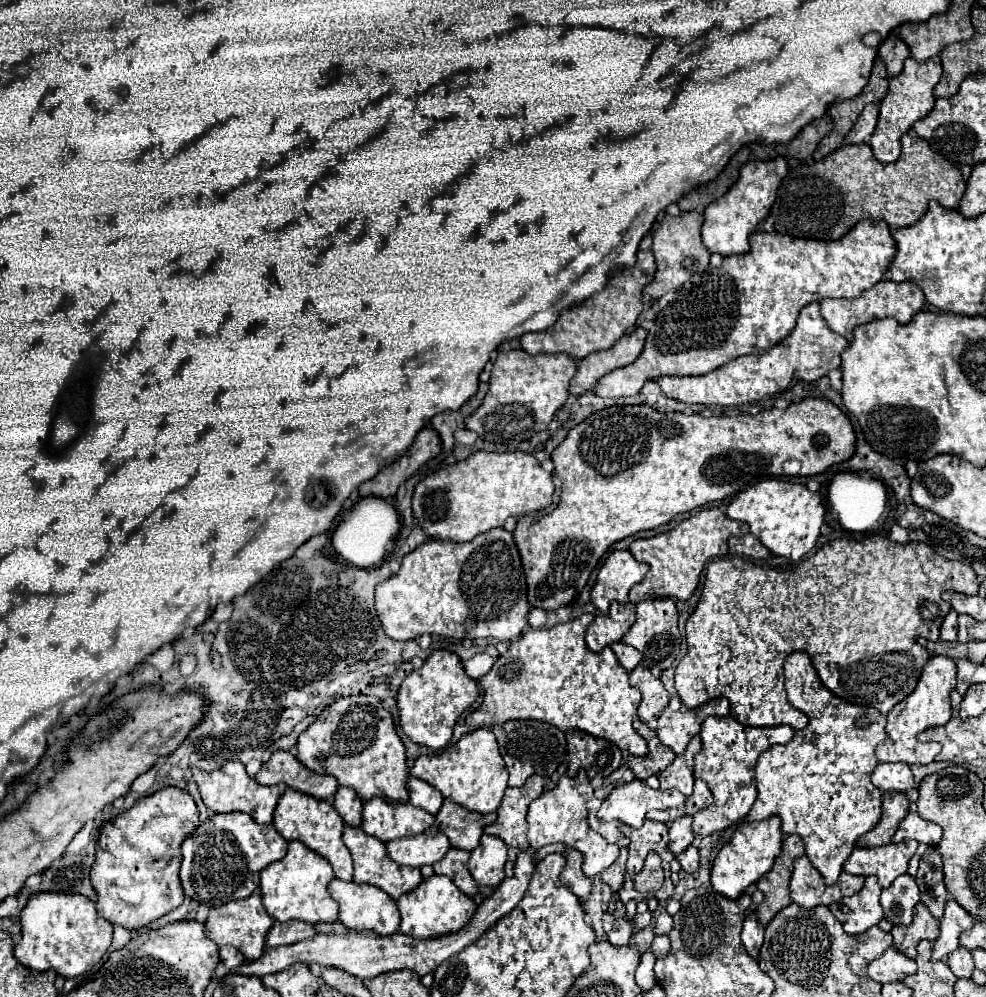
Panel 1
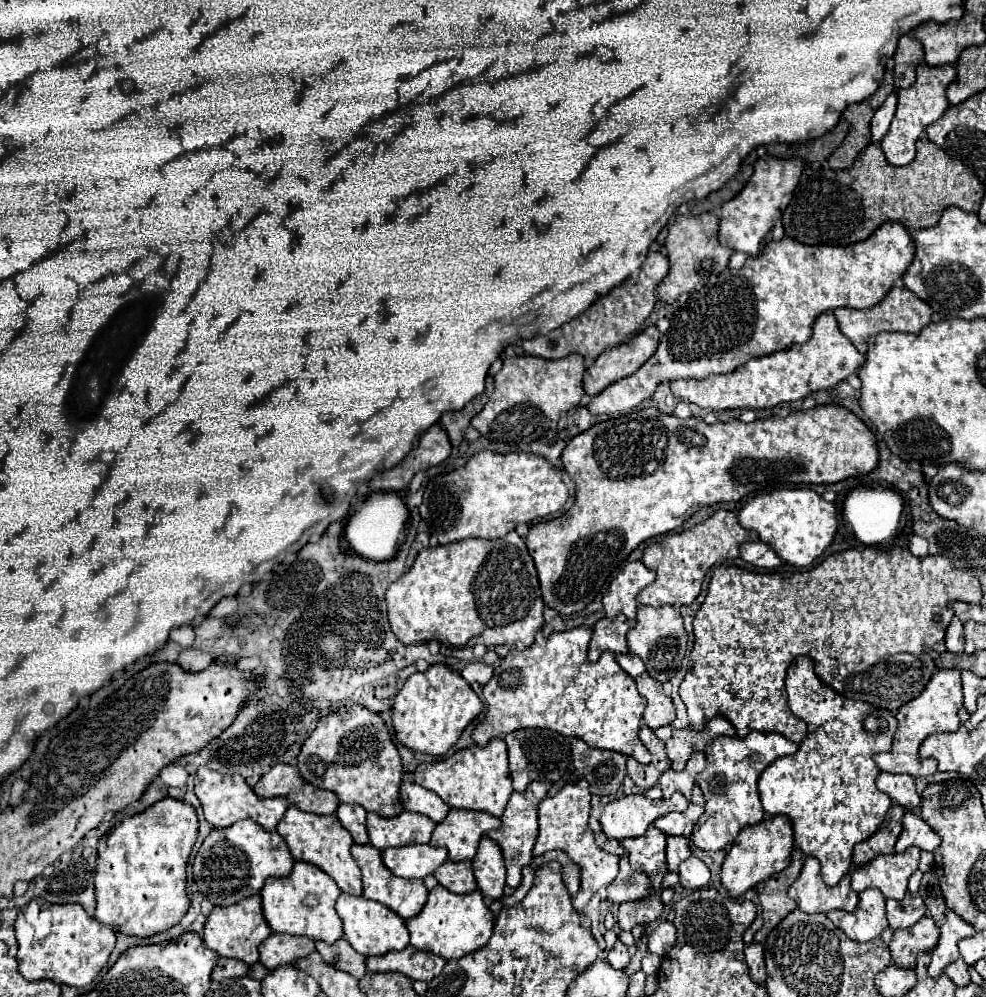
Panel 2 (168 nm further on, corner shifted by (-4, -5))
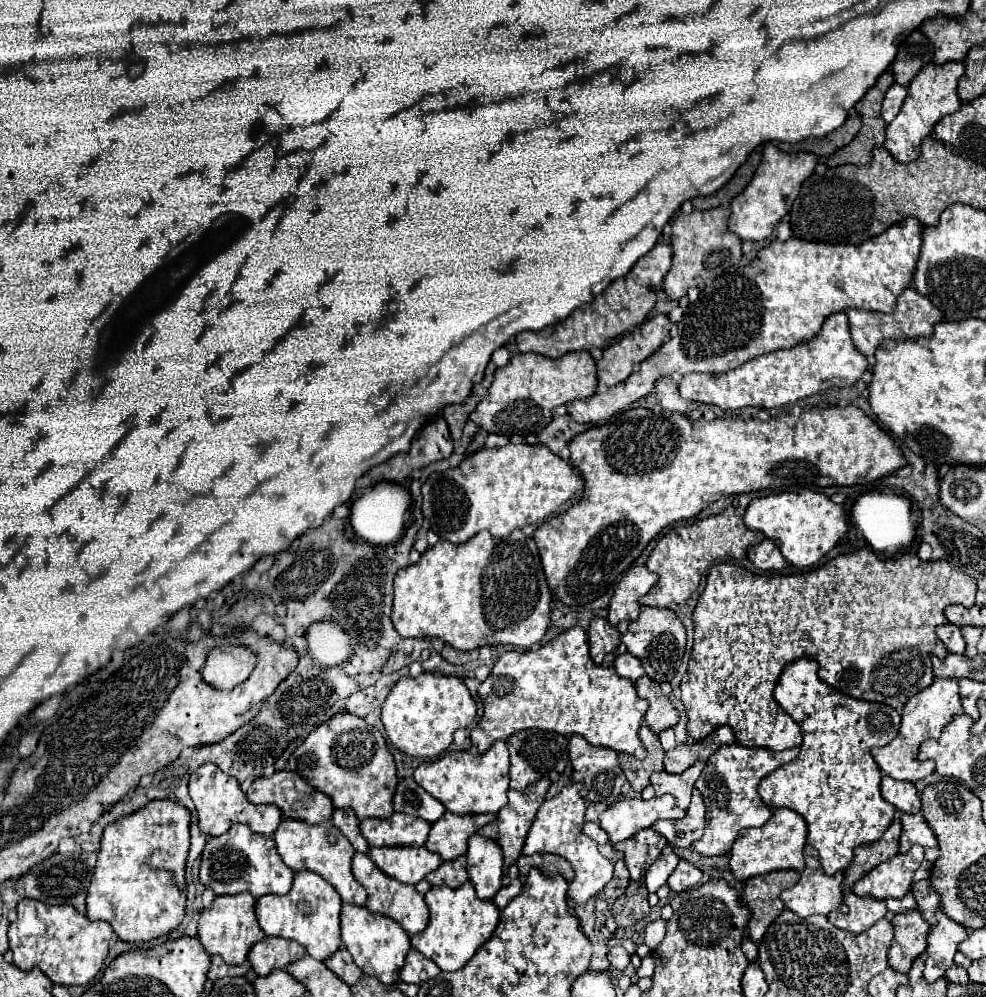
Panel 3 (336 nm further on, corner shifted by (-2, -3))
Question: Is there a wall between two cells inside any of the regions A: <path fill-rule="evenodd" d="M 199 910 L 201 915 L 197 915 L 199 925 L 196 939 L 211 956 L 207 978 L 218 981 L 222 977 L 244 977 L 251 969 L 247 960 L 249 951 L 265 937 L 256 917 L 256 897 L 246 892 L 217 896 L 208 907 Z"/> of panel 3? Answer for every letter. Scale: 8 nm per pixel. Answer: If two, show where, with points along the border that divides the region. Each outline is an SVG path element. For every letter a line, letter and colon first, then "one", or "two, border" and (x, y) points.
A: two, border (211, 956), (218, 954), (231, 964), (238, 964), (246, 960)

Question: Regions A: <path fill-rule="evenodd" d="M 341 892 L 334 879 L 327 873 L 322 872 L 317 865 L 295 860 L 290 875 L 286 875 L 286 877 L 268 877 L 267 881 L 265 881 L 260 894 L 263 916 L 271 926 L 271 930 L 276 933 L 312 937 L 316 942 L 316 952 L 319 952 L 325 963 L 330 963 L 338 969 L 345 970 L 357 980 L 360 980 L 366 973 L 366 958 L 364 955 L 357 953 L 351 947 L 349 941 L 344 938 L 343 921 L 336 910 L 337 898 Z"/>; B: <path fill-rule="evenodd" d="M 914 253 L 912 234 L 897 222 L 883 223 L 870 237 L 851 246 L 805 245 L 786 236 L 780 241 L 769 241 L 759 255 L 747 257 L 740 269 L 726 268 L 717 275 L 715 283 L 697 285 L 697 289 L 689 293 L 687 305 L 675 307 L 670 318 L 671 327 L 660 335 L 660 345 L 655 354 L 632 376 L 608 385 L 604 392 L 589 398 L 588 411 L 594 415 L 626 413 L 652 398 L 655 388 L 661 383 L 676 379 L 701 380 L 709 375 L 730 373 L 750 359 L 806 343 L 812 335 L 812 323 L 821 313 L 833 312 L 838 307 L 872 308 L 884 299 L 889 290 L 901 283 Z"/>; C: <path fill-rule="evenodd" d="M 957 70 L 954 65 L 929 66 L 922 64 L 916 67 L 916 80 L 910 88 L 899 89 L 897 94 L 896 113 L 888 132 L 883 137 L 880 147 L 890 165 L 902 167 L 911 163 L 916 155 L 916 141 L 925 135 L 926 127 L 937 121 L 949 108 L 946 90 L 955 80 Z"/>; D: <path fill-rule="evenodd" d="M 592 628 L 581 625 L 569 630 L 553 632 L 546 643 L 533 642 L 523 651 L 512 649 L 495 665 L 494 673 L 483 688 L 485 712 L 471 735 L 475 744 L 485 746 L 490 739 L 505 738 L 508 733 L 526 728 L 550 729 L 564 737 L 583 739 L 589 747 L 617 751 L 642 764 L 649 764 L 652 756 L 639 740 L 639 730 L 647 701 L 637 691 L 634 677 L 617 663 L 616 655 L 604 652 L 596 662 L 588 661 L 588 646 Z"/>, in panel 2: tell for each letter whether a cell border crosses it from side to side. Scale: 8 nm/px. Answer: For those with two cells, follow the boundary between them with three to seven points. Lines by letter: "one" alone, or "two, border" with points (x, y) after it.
A: two, border (343, 938), (341, 937), (334, 941), (321, 939), (315, 941)
B: one
C: one
D: one

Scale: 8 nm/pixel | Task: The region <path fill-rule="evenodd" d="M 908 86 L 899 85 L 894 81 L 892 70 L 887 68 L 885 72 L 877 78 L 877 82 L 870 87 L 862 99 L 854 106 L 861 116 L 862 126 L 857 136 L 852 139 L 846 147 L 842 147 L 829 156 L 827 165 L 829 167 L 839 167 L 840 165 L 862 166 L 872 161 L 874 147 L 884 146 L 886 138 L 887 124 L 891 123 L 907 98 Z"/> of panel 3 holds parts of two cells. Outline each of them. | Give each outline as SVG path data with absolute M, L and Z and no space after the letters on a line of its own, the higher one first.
M887 68L877 78L877 82L870 87L862 99L854 106L861 116L862 126L857 136L846 147L842 147L829 156L827 165L839 167L840 165L862 166L872 161L874 147L884 146L887 124L881 116L885 93L895 83L892 70Z
M894 83L885 93L883 99L881 116L885 120L885 124L891 123L907 98L908 86Z

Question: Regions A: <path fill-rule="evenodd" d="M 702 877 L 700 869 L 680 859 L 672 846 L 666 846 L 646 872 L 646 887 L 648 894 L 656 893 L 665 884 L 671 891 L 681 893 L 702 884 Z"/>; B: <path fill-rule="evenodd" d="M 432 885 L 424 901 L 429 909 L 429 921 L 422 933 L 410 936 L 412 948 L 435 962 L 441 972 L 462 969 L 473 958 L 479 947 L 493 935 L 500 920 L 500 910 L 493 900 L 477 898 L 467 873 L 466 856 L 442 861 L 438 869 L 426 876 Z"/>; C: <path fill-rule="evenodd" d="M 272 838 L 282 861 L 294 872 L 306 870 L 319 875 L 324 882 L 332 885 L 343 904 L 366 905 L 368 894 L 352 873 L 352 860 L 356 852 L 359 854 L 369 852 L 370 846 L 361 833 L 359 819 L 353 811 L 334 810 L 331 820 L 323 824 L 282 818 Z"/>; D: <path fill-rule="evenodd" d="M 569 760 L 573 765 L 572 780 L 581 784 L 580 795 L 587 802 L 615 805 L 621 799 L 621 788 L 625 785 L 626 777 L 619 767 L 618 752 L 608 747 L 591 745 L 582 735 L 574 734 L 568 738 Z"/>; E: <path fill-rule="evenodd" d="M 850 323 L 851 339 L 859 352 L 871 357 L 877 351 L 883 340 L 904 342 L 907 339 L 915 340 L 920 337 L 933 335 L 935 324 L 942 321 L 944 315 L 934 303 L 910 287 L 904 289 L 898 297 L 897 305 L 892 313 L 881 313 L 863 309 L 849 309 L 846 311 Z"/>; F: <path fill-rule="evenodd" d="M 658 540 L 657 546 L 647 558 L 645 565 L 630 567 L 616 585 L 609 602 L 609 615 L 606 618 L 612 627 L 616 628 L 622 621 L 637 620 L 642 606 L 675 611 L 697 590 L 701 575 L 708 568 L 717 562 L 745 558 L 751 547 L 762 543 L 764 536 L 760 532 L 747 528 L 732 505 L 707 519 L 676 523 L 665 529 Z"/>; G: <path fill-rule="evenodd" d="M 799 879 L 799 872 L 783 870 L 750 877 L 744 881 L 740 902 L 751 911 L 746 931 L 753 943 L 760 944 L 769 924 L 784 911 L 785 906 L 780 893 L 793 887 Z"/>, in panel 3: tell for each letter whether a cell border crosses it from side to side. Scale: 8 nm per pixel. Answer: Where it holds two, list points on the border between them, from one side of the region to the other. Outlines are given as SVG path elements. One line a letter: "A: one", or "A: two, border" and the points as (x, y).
A: two, border (680, 859), (670, 872), (666, 883)
B: two, border (469, 881), (467, 880), (454, 888), (444, 884), (432, 886)
C: two, border (330, 821), (350, 843), (355, 852)
D: one
E: one
F: two, border (644, 565), (657, 575), (657, 579), (638, 600), (641, 606)
G: one

